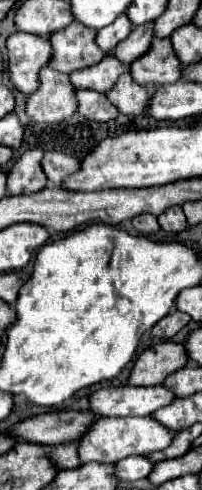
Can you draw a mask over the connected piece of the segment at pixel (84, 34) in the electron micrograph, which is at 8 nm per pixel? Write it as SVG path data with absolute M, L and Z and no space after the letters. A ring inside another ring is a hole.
M76 20L70 28L64 28L58 34L54 32L50 40L54 44L54 60L50 60L48 66L66 74L94 66L110 54L96 44L96 30Z

